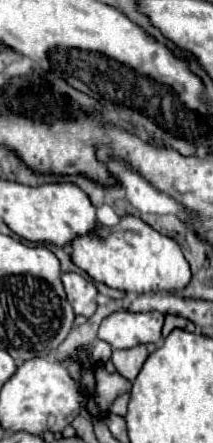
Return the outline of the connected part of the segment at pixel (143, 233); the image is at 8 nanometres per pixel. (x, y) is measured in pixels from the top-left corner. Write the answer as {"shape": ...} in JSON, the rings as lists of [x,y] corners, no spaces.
{"shape":[[[123,216],[115,228],[95,228],[91,234],[71,240],[71,262],[85,270],[95,282],[125,292],[171,292],[191,280],[189,264],[175,240],[159,234],[141,218]]]}

